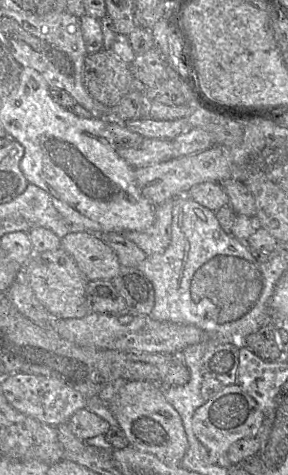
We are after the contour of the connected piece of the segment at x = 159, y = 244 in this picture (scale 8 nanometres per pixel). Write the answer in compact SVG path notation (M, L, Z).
M173 199L155 206L155 221L145 231L129 231L121 234L133 241L146 256L163 252L171 241Z

